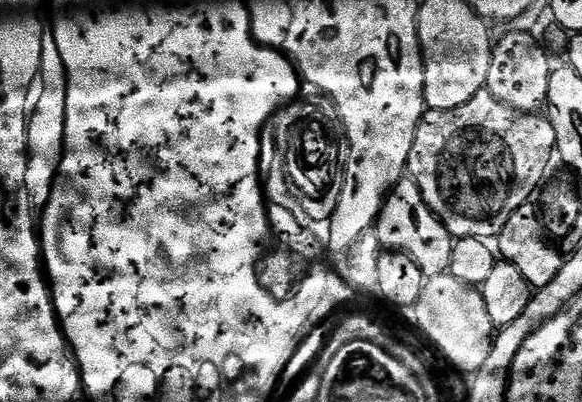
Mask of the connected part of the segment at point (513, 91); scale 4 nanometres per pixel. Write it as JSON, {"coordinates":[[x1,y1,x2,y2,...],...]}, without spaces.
{"coordinates":[[513,29,491,48,486,89,510,109,535,113,546,105,548,83,553,73,551,56,543,44,524,29]]}

